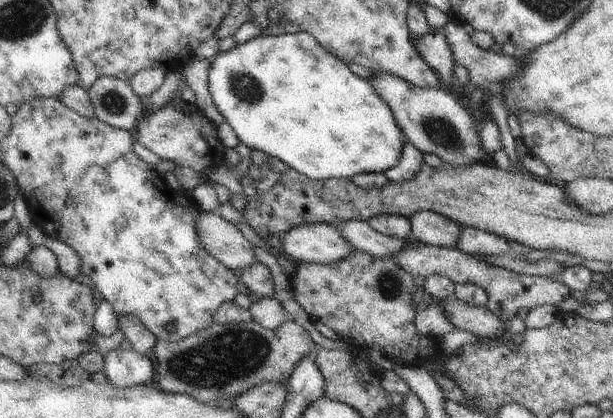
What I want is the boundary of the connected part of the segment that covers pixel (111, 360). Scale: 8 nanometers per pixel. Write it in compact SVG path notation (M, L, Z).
M119 346L105 356L104 373L116 387L129 388L152 379L156 366L152 360L152 355Z

